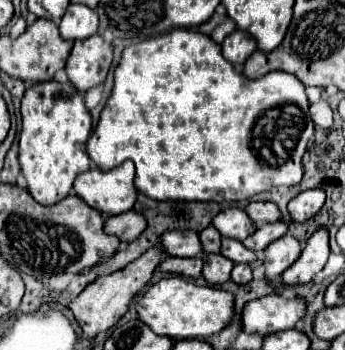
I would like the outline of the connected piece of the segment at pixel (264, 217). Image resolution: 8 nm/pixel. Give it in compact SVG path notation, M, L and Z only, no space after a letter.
M253 201L249 205L243 207L243 211L251 217L251 221L255 221L257 225L265 225L265 223L275 223L279 221L279 209L273 201Z

